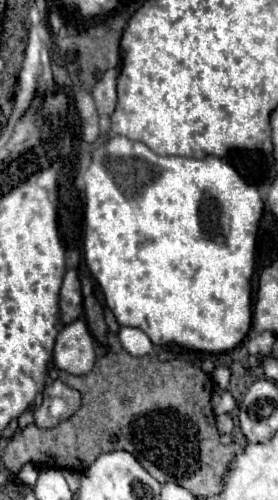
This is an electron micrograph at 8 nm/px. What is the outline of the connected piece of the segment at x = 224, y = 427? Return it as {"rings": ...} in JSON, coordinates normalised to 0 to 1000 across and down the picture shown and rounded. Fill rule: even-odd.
{"rings":[[[831,830],[777,832],[777,850],[791,868],[831,868],[842,858],[842,840]]]}

